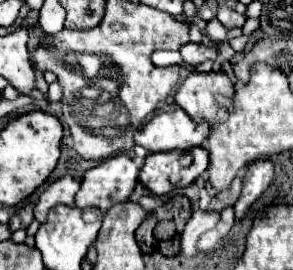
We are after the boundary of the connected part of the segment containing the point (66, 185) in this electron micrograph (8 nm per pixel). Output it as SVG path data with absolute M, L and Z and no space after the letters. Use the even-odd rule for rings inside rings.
M60 177L54 183L50 183L34 207L34 219L44 223L48 211L54 205L60 205L60 203L62 205L74 205L74 195L76 195L78 187L80 187L80 183L74 177Z

